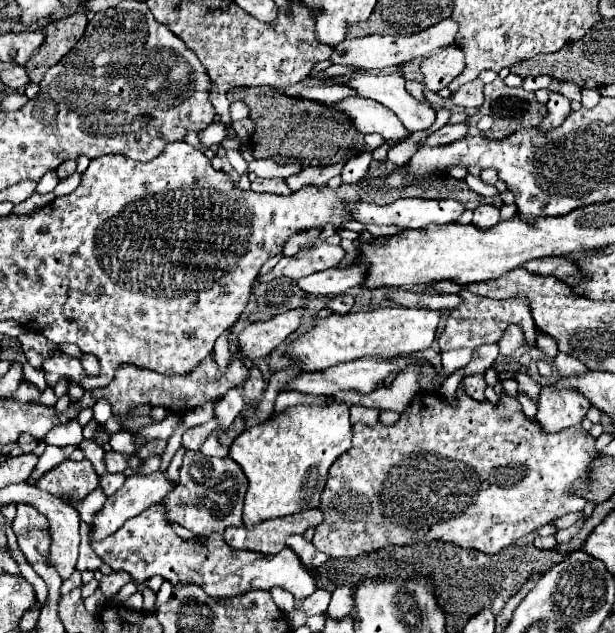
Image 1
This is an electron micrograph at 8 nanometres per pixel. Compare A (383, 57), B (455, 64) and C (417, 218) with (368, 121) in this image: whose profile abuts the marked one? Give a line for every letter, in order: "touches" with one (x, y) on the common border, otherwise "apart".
A: apart
B: apart
C: apart

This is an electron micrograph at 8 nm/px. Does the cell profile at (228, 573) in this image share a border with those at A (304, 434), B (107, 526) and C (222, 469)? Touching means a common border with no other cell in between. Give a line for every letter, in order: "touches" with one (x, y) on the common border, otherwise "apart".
A: apart
B: touches (125, 521)
C: touches (165, 513)

